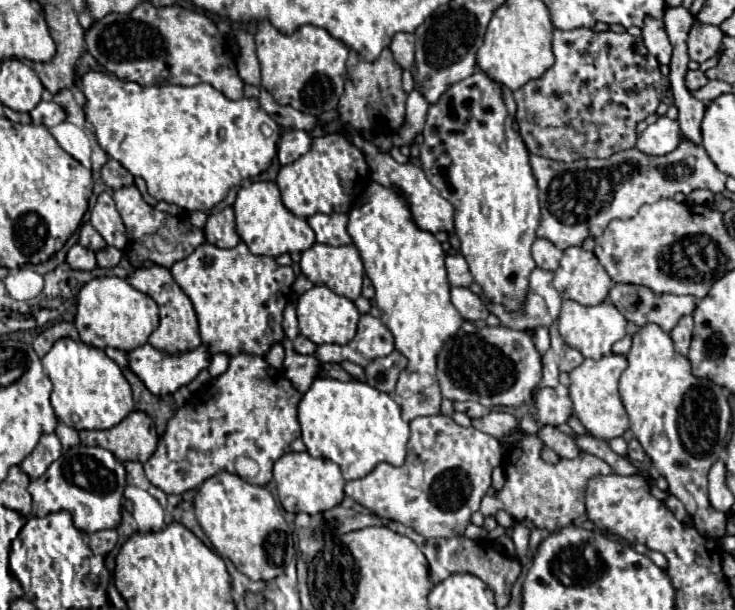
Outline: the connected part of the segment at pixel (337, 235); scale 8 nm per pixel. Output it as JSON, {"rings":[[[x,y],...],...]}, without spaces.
{"rings":[[[314,214],[308,218],[316,234],[316,242],[330,244],[330,246],[344,246],[350,244],[352,238],[346,232],[348,216],[346,214]]]}

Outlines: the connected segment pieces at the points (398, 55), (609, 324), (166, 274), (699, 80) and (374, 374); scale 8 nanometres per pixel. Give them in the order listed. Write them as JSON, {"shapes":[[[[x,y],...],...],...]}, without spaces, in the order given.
{"shapes":[[[[396,34],[390,44],[394,62],[402,70],[410,70],[414,66],[414,34]]],[[[564,300],[558,318],[558,330],[568,346],[580,350],[586,358],[596,360],[608,354],[612,350],[612,344],[626,336],[626,318],[610,302],[602,302],[598,306],[582,306],[574,300]]],[[[150,266],[150,268],[136,268],[132,276],[128,276],[128,282],[138,288],[140,292],[148,294],[150,298],[154,298],[154,302],[160,308],[160,326],[152,332],[148,344],[152,344],[158,350],[176,354],[176,352],[186,352],[192,350],[196,346],[202,344],[200,340],[200,332],[198,332],[198,320],[196,320],[196,312],[192,308],[190,298],[182,292],[182,288],[174,282],[172,274],[168,268],[162,266]]],[[[688,70],[688,74],[686,74],[686,88],[690,92],[702,88],[706,82],[708,82],[708,78],[706,78],[706,74],[702,70]]],[[[394,350],[392,354],[388,356],[382,356],[382,358],[376,358],[372,360],[368,366],[366,366],[366,378],[368,378],[368,384],[376,390],[382,390],[382,392],[392,392],[396,388],[396,382],[398,382],[398,376],[400,372],[408,366],[406,358]]]]}

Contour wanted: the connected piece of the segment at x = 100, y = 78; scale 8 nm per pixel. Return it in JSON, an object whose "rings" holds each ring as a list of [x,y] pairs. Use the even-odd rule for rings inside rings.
{"rings":[[[88,72],[82,82],[86,96],[86,118],[90,118],[96,128],[100,148],[134,176],[144,178],[148,192],[156,200],[172,202],[184,210],[210,210],[228,194],[232,186],[238,186],[242,180],[254,178],[268,170],[276,156],[280,128],[260,108],[256,98],[228,100],[210,84],[190,88],[174,84],[140,86],[134,82],[122,82],[114,74],[102,72]]]}

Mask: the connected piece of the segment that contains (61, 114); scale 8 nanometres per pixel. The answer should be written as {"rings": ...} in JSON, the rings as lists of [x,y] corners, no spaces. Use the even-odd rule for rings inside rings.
{"rings":[[[42,100],[32,112],[32,122],[34,124],[44,124],[46,128],[52,128],[60,122],[66,120],[66,110],[62,106],[58,106],[54,100]]]}

